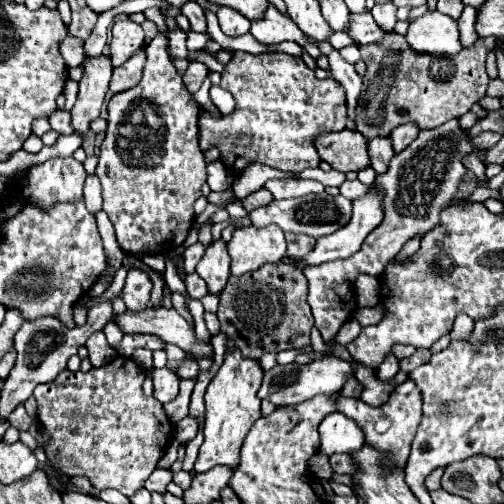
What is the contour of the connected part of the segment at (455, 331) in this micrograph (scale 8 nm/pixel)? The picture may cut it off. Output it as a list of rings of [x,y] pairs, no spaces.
[[[460,314],[456,318],[456,322],[454,322],[454,328],[450,332],[450,338],[452,340],[468,340],[470,334],[472,334],[472,330],[474,330],[474,320],[468,318],[466,314]]]

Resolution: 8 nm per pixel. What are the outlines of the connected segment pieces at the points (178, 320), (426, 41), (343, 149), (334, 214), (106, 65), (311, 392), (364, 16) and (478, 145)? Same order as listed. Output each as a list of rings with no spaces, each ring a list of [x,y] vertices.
[[[146,308],[140,312],[126,310],[116,316],[116,322],[124,334],[154,334],[162,338],[166,344],[174,344],[182,348],[186,354],[200,358],[212,358],[214,348],[210,342],[200,342],[196,338],[194,328],[172,308]]]
[[[426,12],[410,22],[406,40],[414,52],[458,54],[462,50],[458,24],[446,14]]]
[[[342,130],[336,134],[326,134],[318,140],[318,152],[324,162],[328,162],[338,172],[360,172],[370,166],[368,160],[368,140],[356,130]]]
[[[326,192],[322,194],[306,194],[300,198],[288,198],[288,200],[272,200],[268,206],[256,208],[250,212],[250,218],[256,226],[268,226],[278,224],[286,232],[302,232],[314,238],[326,236],[348,224],[352,216],[352,202],[344,196],[330,196]]]
[[[104,54],[84,62],[84,76],[78,84],[80,92],[72,108],[72,126],[76,128],[76,134],[82,138],[86,136],[90,122],[100,116],[100,108],[108,92],[112,68],[114,68],[112,62]]]
[[[326,356],[322,360],[314,360],[312,364],[286,364],[286,366],[274,366],[272,370],[264,372],[262,386],[258,390],[258,396],[262,400],[270,400],[274,406],[290,406],[290,404],[300,404],[304,400],[314,398],[316,394],[336,394],[348,376],[352,376],[352,362],[340,360],[336,356]]]
[[[370,12],[350,14],[350,16],[352,16],[352,20],[348,22],[348,36],[352,40],[356,40],[358,44],[374,44],[376,40],[380,40],[384,36],[384,32],[374,22]]]
[[[482,131],[480,134],[472,138],[472,145],[474,149],[489,150],[502,138],[500,133],[491,131]]]

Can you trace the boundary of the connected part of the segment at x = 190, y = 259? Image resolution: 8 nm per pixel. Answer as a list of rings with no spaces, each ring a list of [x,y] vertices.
[[[196,242],[190,248],[186,248],[186,252],[184,252],[184,268],[186,268],[188,274],[194,272],[194,268],[198,264],[198,260],[202,258],[204,250],[206,250],[206,244],[202,244],[202,242]]]

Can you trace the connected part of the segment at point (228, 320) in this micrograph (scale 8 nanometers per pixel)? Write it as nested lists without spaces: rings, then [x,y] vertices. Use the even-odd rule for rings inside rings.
[[[268,262],[268,278],[262,278],[262,270],[248,272],[240,278],[232,276],[220,292],[220,308],[218,320],[222,324],[222,332],[232,338],[242,352],[252,360],[258,360],[266,352],[282,352],[282,350],[300,350],[310,344],[310,330],[314,326],[312,312],[308,306],[308,280],[300,268]]]

